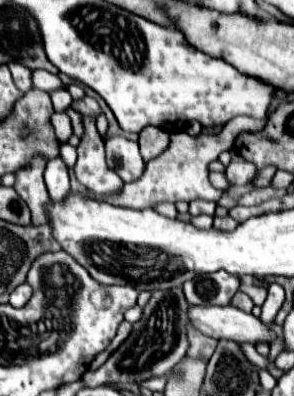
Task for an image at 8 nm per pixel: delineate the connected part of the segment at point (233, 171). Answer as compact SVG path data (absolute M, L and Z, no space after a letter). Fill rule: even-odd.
M231 154L233 160L231 164L227 166L225 174L227 174L227 180L231 186L245 186L253 180L255 176L255 166L251 162L245 162L243 158L237 158L235 154Z

